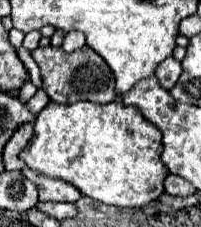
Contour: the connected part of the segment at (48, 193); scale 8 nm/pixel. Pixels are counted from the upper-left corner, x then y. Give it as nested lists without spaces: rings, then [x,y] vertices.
[[[24,167],[22,173],[26,175],[26,179],[30,179],[38,187],[40,201],[66,201],[66,203],[76,203],[82,197],[82,193],[78,189],[70,187],[70,183],[62,183],[62,179],[50,179],[50,177],[32,173],[28,167]]]

